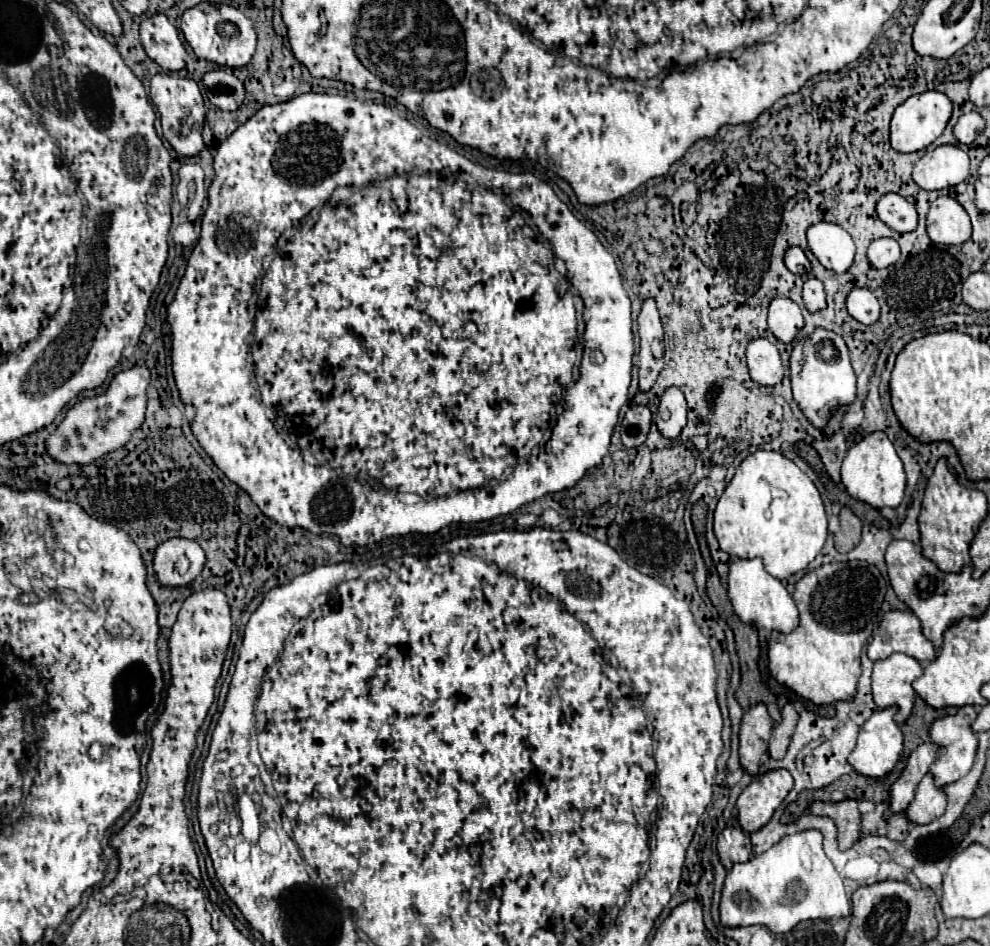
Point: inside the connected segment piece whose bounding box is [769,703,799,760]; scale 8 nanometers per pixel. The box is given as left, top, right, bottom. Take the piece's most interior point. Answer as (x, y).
(781, 736)

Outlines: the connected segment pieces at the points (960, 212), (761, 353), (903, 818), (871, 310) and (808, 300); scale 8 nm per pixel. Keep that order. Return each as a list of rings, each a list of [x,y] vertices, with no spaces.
[[[939,196],[927,214],[927,234],[939,244],[963,244],[971,238],[971,222],[965,208],[951,196]]]
[[[757,338],[747,346],[747,366],[753,382],[761,386],[775,386],[783,380],[779,352],[767,338]]]
[[[897,812],[897,814],[891,814],[889,820],[887,820],[887,836],[891,840],[905,840],[909,832],[909,818],[905,812]]]
[[[855,288],[849,292],[847,310],[855,320],[859,320],[867,326],[871,326],[879,320],[879,302],[877,302],[875,294],[869,292],[867,288]]]
[[[809,276],[805,280],[805,286],[803,286],[803,302],[805,302],[805,308],[809,312],[819,312],[819,310],[825,310],[825,292],[823,292],[823,284]]]

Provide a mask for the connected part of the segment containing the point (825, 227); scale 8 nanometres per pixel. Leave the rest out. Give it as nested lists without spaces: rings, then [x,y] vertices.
[[[819,222],[809,228],[807,240],[809,240],[811,252],[817,256],[817,260],[825,268],[829,268],[837,274],[843,274],[853,264],[855,244],[841,226],[829,224],[829,222]]]

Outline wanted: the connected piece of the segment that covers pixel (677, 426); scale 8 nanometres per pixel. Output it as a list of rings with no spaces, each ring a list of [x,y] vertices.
[[[667,388],[665,394],[661,396],[659,410],[657,410],[657,416],[655,416],[659,432],[665,438],[673,440],[685,428],[685,420],[687,420],[685,396],[681,394],[679,388]]]

